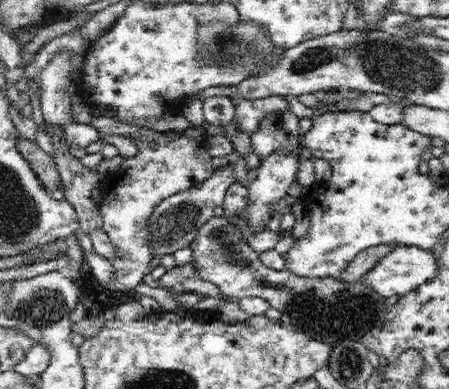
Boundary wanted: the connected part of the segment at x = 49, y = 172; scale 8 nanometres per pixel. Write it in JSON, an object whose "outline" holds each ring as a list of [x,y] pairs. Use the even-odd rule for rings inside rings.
{"outline":[[[19,138],[19,151],[24,159],[30,164],[37,180],[39,180],[42,189],[48,192],[65,191],[65,181],[56,167],[54,158],[49,152],[45,152],[35,142],[29,142]]]}

